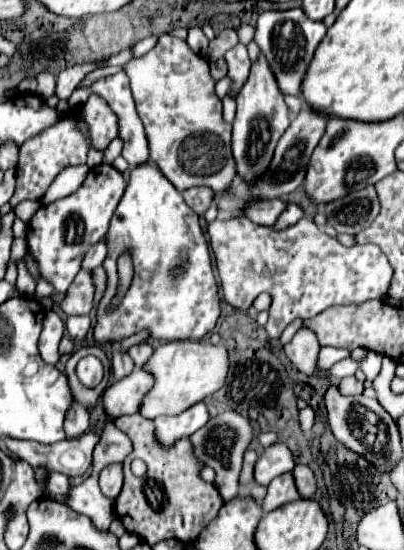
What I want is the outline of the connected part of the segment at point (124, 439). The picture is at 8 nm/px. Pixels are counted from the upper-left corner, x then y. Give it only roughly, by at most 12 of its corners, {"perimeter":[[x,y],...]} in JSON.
{"perimeter":[[106,415],[96,443],[92,475],[108,463],[120,463],[130,451],[128,435]]}

